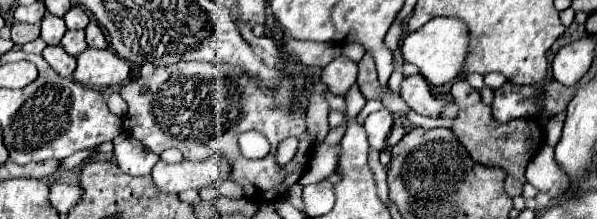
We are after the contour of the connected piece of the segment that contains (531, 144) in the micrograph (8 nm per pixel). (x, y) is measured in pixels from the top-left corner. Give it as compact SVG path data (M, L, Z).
M459 79L453 85L451 95L453 95L455 105L459 107L459 113L453 119L451 131L459 137L459 141L469 151L473 161L489 165L489 167L505 169L505 173L507 173L507 177L505 177L505 191L507 191L509 197L521 195L525 167L531 161L531 157L535 155L535 151L539 147L543 147L543 143L545 143L545 137L543 137L543 131L539 129L539 123L535 119L515 119L511 123L505 123L505 125L495 123L493 117L491 117L489 105L485 105L481 101L481 91L473 89L467 83L467 79Z

